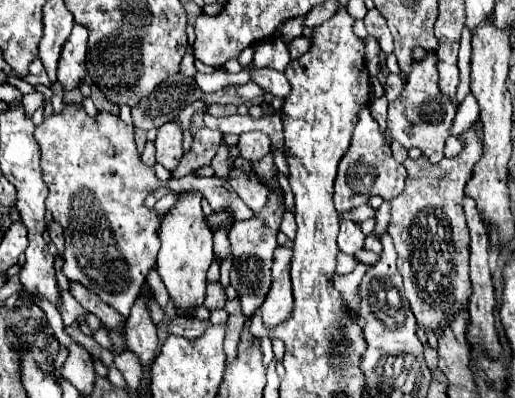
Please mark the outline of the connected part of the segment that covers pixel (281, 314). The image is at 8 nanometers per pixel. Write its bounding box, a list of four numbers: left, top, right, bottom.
[261,246,293,328]

